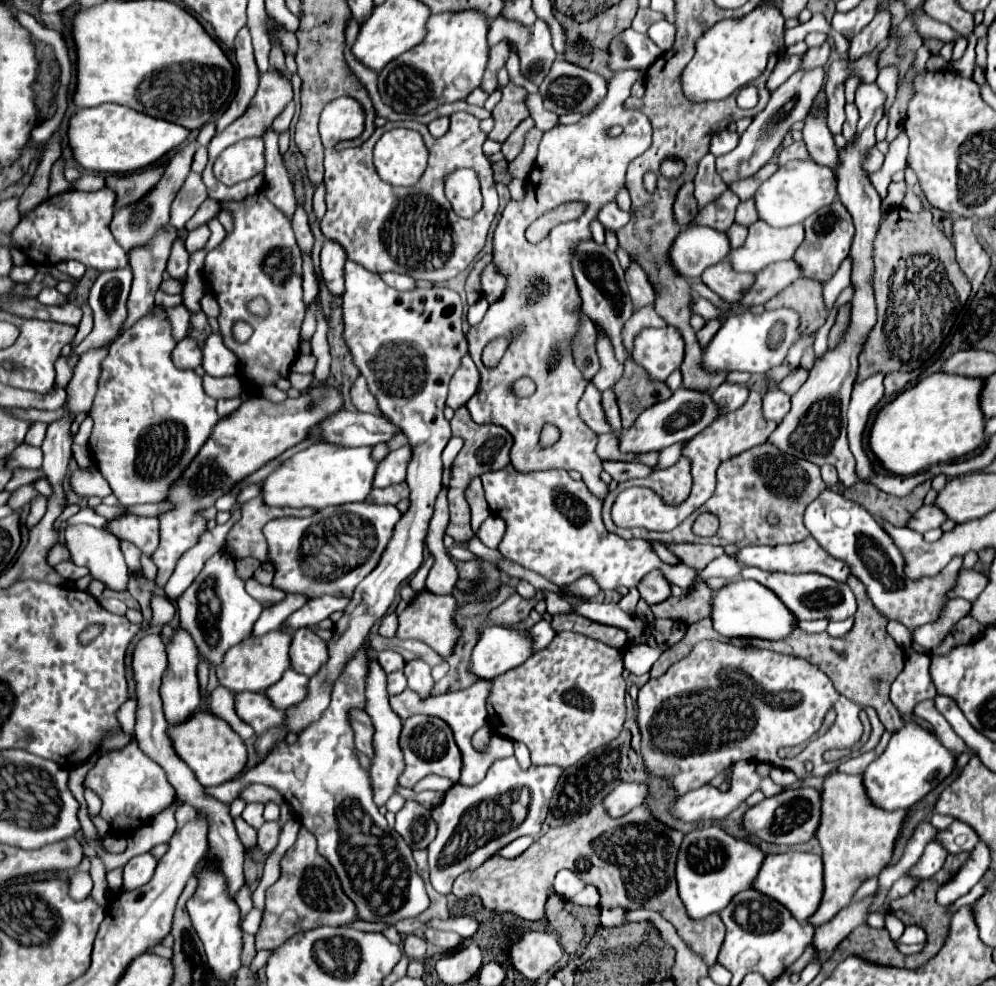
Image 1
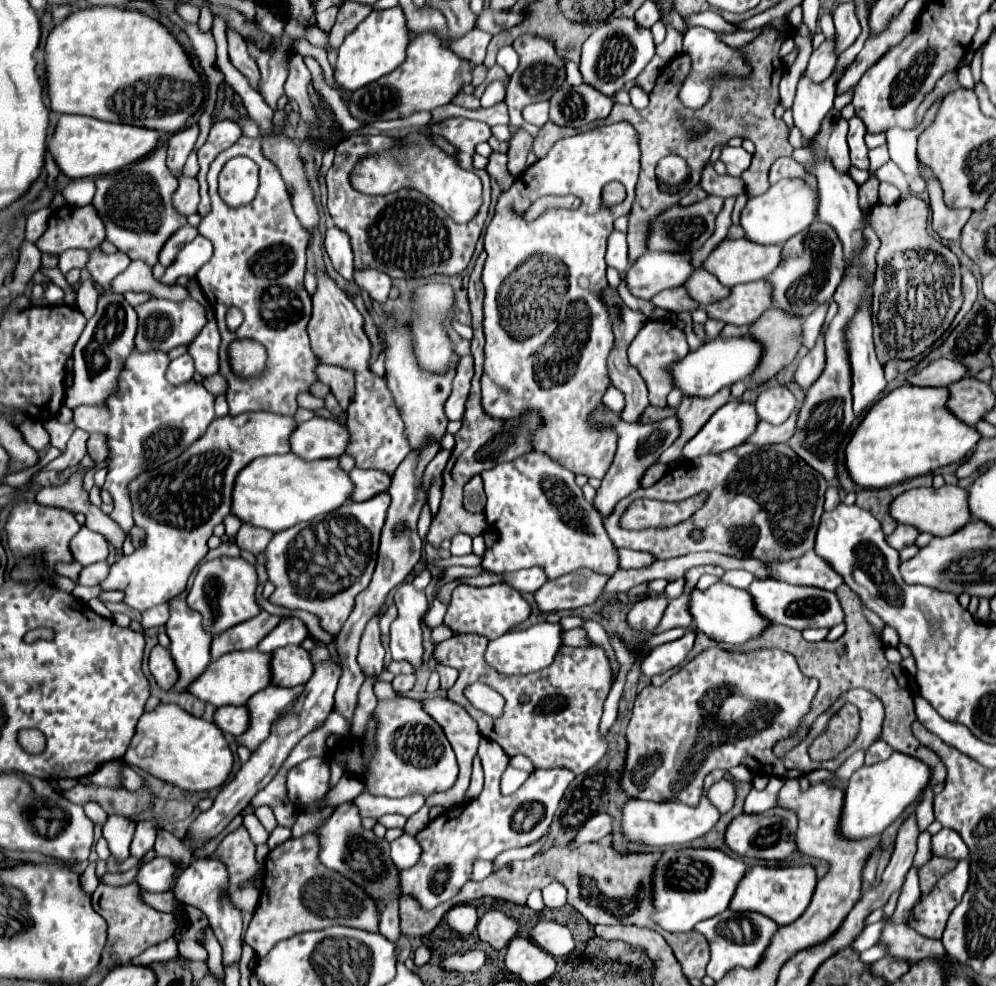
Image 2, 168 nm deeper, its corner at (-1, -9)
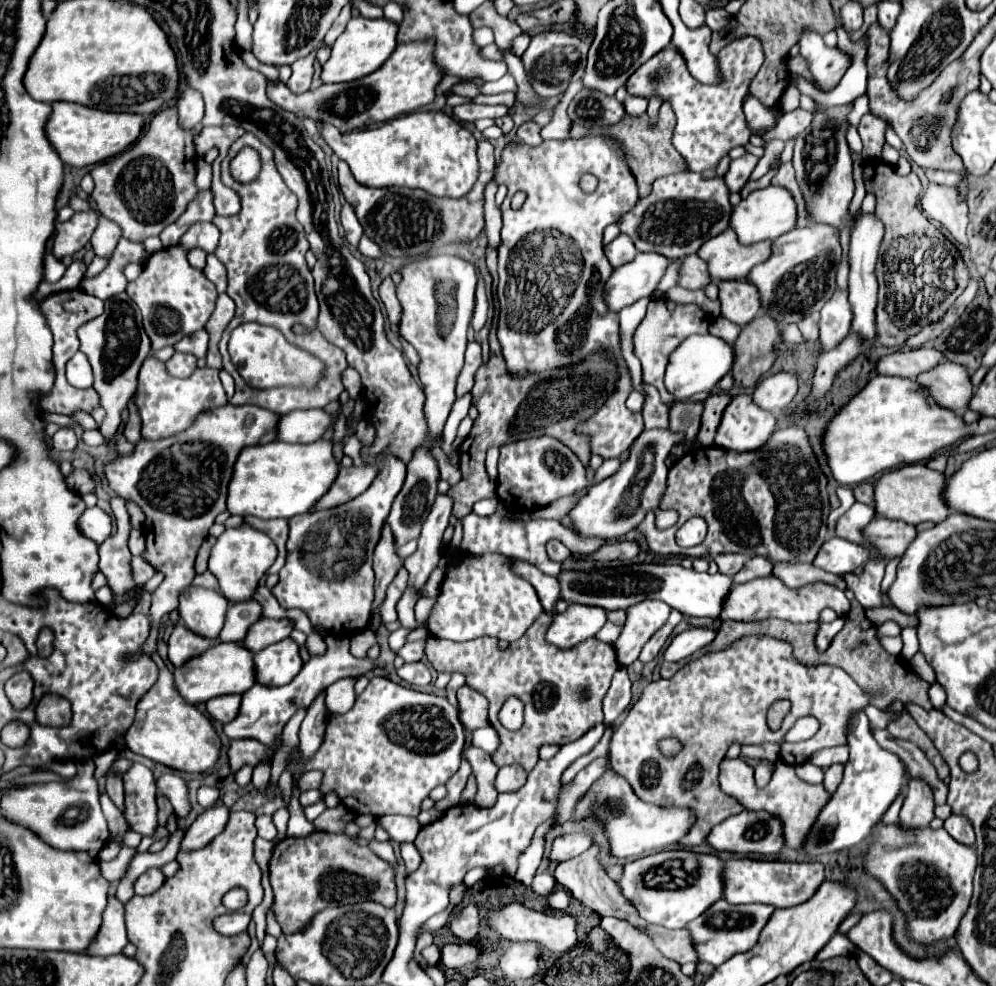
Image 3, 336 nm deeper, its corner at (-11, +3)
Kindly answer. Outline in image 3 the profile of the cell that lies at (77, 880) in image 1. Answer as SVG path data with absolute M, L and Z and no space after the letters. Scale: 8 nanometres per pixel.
M121 846L121 852L119 852L119 856L113 862L101 862L99 864L103 876L109 882L119 882L125 876L129 864L131 864L131 856L135 856L135 854L137 854L137 850L131 850L131 848L123 848Z

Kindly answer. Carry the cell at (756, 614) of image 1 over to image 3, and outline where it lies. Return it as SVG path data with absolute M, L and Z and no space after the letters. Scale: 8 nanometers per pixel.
M621 564L613 568L605 566L591 572L561 570L557 580L561 586L559 596L567 604L589 604L601 606L605 610L627 610L643 600L661 600L679 610L683 616L709 616L713 620L717 620L727 592L733 586L733 578L725 574L699 574L679 564Z

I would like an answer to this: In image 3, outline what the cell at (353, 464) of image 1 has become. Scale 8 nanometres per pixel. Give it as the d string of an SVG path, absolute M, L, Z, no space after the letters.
M275 440L263 446L243 448L227 488L227 512L261 520L305 514L329 490L337 472L339 466L333 458L331 442L317 440L311 444L287 444Z

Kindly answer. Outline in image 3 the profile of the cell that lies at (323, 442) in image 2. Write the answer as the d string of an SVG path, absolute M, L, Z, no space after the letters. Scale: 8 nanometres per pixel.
M295 410L279 416L277 440L279 442L301 442L309 444L321 440L323 432L329 428L331 416L325 410Z

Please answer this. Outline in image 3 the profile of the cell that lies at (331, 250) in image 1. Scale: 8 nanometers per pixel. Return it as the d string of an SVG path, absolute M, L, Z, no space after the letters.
M343 204L343 208L341 208L341 224L345 228L347 242L351 246L357 246L359 244L359 238L363 234L363 228L361 228L361 224L359 224L359 220L357 220L351 204Z

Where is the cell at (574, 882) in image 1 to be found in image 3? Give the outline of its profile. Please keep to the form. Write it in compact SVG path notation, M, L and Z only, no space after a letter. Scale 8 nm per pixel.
M541 872L541 874L535 874L533 876L533 882L531 882L531 890L539 896L549 896L553 890L555 890L555 878L547 872Z

